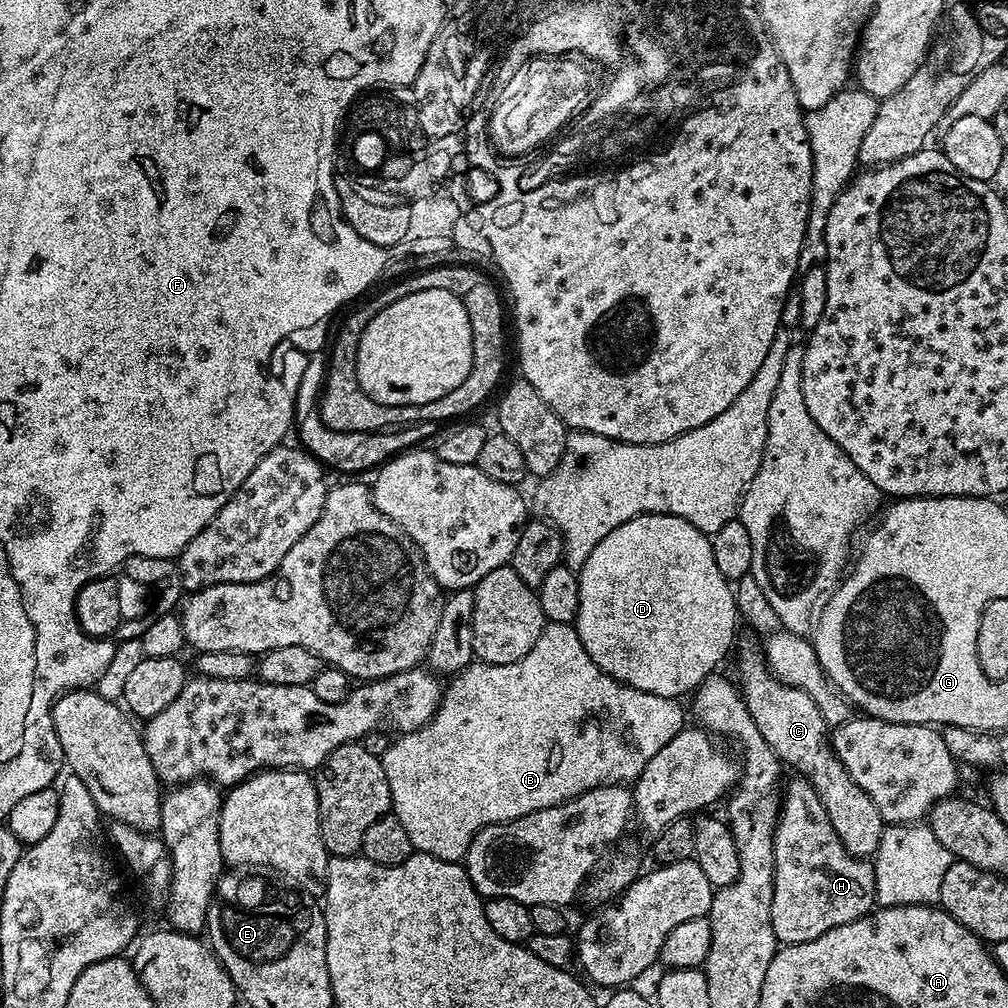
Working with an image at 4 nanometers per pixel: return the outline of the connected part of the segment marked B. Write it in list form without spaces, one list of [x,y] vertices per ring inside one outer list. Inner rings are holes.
[[[545,623],[538,642],[534,642],[526,658],[509,664],[473,662],[464,671],[455,673],[450,683],[452,685],[449,688],[447,685],[443,689],[440,705],[430,718],[430,722],[426,722],[426,726],[418,730],[405,732],[396,740],[393,739],[384,754],[380,756],[392,795],[391,815],[396,816],[398,822],[402,822],[415,851],[425,852],[443,860],[463,861],[474,834],[486,826],[505,824],[508,820],[517,820],[534,810],[563,804],[564,801],[572,800],[592,788],[601,788],[603,784],[635,781],[646,766],[646,762],[650,762],[650,758],[654,758],[654,754],[658,754],[658,750],[662,750],[662,746],[666,746],[666,742],[670,742],[670,738],[674,738],[674,734],[678,734],[686,724],[684,712],[679,708],[676,700],[662,698],[658,694],[646,694],[646,690],[634,690],[628,684],[619,684],[614,678],[606,675],[590,658],[590,654],[586,654],[586,646],[582,646],[572,624]]]

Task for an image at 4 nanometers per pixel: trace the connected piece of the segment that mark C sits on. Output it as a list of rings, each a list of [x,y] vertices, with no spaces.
[[[760,650],[748,652],[741,658],[738,686],[742,691],[746,706],[750,710],[750,718],[754,718],[754,726],[758,726],[762,738],[766,738],[766,746],[770,746],[770,750],[774,750],[781,765],[788,767],[789,764],[796,771],[793,773],[809,780],[820,799],[823,819],[830,826],[834,826],[834,834],[838,834],[842,846],[846,846],[849,854],[857,856],[860,860],[875,857],[878,844],[882,842],[882,834],[886,827],[885,820],[878,812],[870,795],[866,794],[866,791],[862,790],[857,782],[854,782],[854,778],[847,773],[846,768],[836,756],[830,739],[830,725],[826,722],[822,710],[818,710],[818,702],[814,702],[814,698],[810,698],[810,694],[806,694],[806,690],[783,684],[772,673],[772,669],[765,661],[763,651]]]

